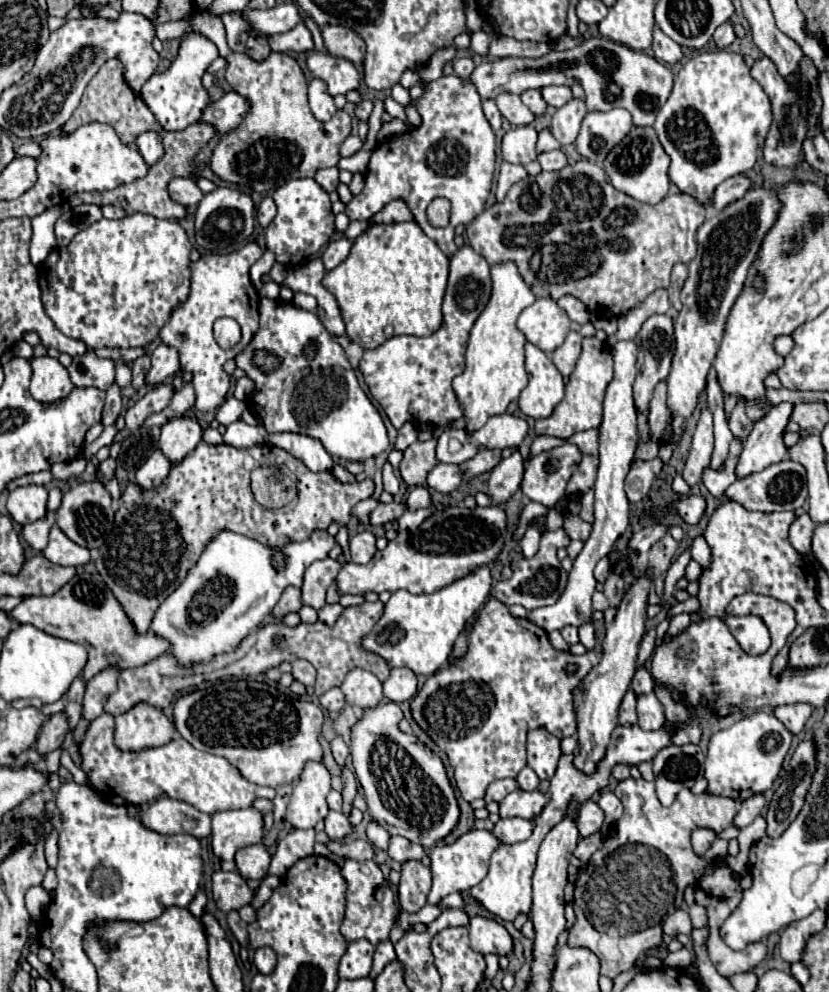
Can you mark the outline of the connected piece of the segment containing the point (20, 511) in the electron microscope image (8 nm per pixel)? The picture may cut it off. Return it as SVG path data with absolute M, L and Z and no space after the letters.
M39 485L13 489L7 499L7 511L21 525L43 519L47 513L47 489Z

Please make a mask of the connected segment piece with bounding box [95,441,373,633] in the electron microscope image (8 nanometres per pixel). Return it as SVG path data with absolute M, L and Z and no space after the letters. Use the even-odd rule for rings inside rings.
M199 441L199 445L187 453L187 457L183 457L183 461L171 467L169 475L159 487L139 489L135 483L125 487L117 501L119 507L111 537L107 537L105 547L99 549L99 559L95 565L107 587L133 621L137 633L145 633L161 601L165 601L185 581L187 573L195 567L195 561L199 561L207 541L211 541L215 533L231 529L233 533L241 533L273 547L287 541L303 541L311 535L311 531L327 529L331 521L347 525L351 519L351 509L371 495L371 479L357 483L335 481L331 471L313 473L303 465L303 461L269 443L237 449L227 443L207 445L205 441ZM267 465L287 469L295 475L295 507L267 511L253 499L249 473L255 467Z

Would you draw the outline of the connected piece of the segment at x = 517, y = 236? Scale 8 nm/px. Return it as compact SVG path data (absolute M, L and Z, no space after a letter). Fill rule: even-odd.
M581 159L557 173L539 173L515 183L503 203L485 209L465 231L473 251L483 255L489 265L515 261L535 297L547 293L557 301L569 293L583 301L591 313L613 317L627 313L655 289L667 287L675 263L687 265L695 259L699 247L697 231L705 215L705 207L685 193L667 195L657 205L639 203L629 195L621 197L605 179L605 171L599 165ZM601 223L607 223L607 231ZM545 243L595 247L603 263L595 275L577 279L575 283L541 283L529 269L529 259Z

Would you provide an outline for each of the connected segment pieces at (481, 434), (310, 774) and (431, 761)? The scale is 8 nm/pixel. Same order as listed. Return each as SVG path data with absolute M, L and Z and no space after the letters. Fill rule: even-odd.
M509 413L491 417L481 429L469 433L467 429L447 429L441 433L437 443L437 461L441 463L463 463L471 457L475 457L481 449L505 449L505 447L517 447L523 437L527 435L527 421L513 417ZM449 439L461 441L461 451L449 453L447 441Z
M309 761L295 783L289 807L287 821L295 829L311 829L317 821L327 817L327 793L331 791L331 775L323 761Z
M385 701L385 703L379 703L377 707L363 711L361 719L351 729L353 769L363 787L369 815L373 821L383 825L391 835L401 835L411 843L419 843L423 847L435 847L447 835L453 833L453 829L459 823L461 809L455 799L455 791L451 787L443 761L413 733L403 733L399 729L401 719L403 719L403 711L393 701Z

